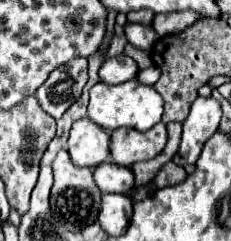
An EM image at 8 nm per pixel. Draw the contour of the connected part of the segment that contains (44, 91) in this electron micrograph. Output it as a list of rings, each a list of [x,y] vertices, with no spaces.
[[[76,57],[70,63],[56,67],[48,79],[38,87],[36,97],[42,109],[60,119],[64,111],[82,95],[82,87],[88,81],[88,59]]]

